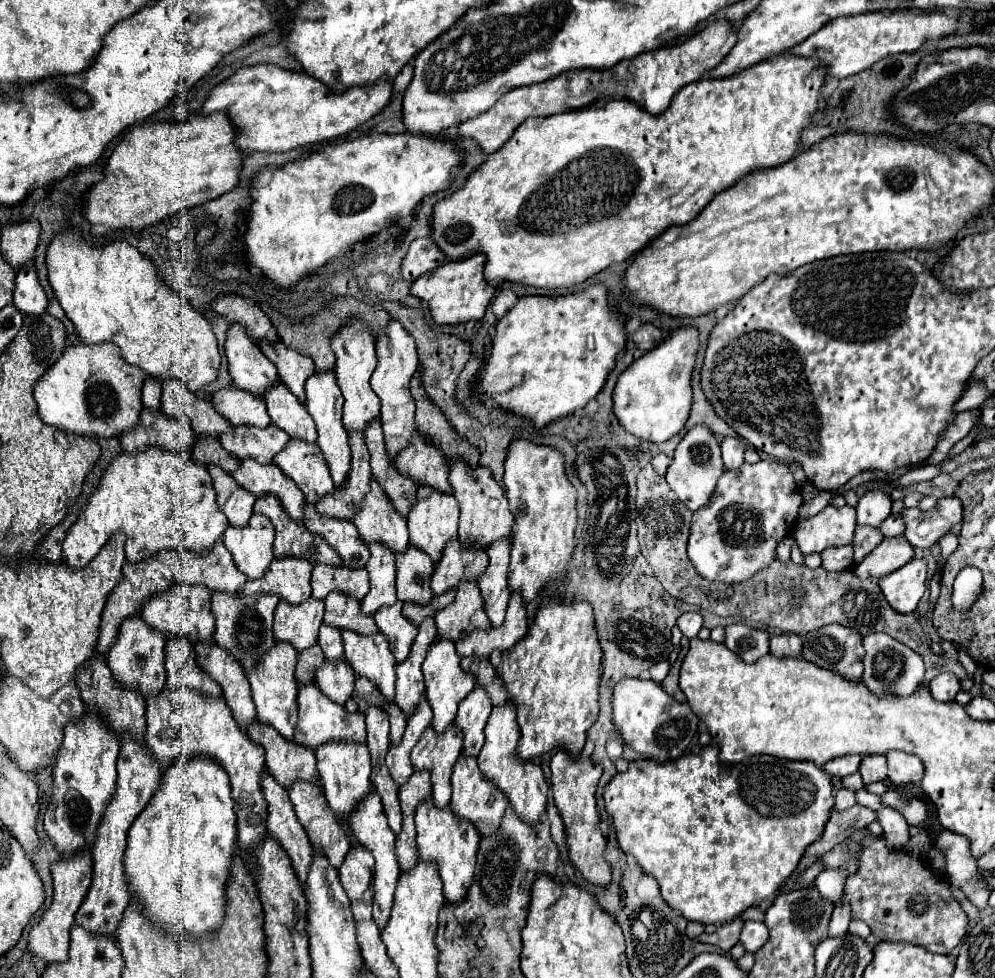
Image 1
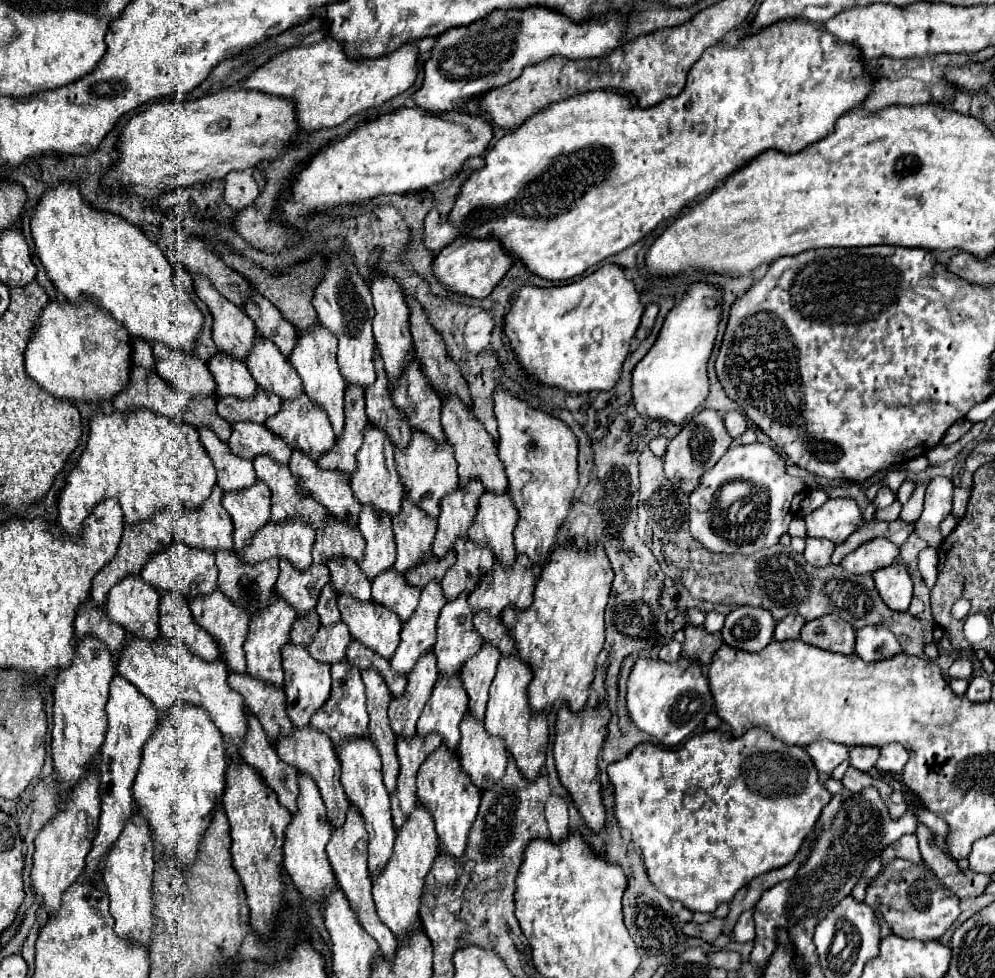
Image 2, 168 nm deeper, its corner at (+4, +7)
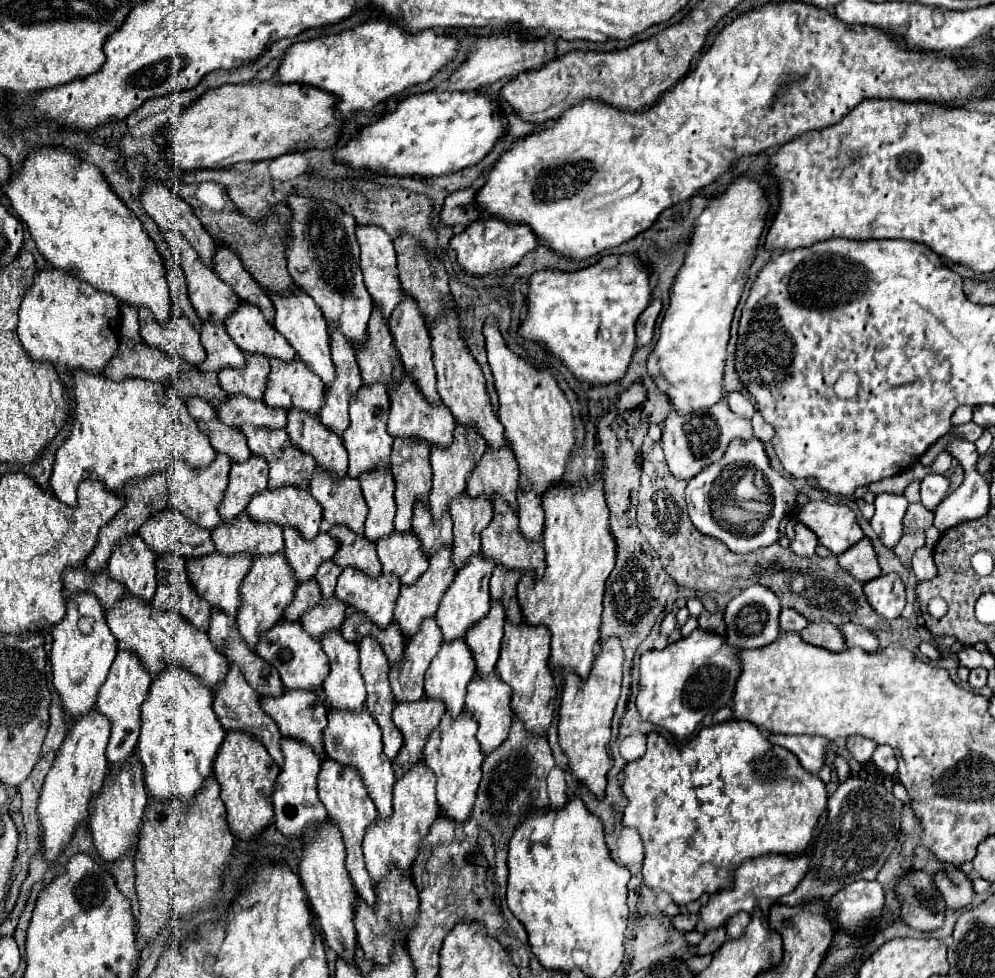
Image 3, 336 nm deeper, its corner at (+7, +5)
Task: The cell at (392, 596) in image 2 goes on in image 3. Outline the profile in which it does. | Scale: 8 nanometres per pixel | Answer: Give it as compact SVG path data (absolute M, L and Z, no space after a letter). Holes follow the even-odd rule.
M392 532L392 538L386 538L376 546L376 552L382 564L382 574L396 576L402 586L416 584L428 568L428 560L420 552L418 538L412 532L404 538Z

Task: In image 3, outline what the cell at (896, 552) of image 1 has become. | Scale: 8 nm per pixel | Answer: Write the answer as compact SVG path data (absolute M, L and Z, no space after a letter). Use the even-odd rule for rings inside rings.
M862 538L854 546L850 546L850 550L842 552L838 556L838 562L848 574L852 574L854 578L860 578L862 582L874 580L876 576L882 574L882 570L878 566L876 552L868 538Z

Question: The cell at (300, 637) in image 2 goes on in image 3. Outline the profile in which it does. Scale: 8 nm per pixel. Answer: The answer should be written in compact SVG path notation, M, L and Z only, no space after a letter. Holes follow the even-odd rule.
M316 580L304 582L304 586L298 586L298 588L296 588L292 606L288 606L288 614L284 614L284 618L286 618L288 622L300 622L300 618L304 616L304 612L306 612L310 606L316 606L318 600L320 600L320 588L318 588Z

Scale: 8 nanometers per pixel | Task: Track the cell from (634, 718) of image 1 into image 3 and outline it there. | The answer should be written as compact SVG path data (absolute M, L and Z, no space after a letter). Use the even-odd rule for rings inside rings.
M696 628L690 636L678 640L676 644L666 646L664 650L644 652L640 656L640 682L636 696L636 708L640 718L670 732L674 738L688 738L690 734L694 734L694 730L706 716L732 704L732 686L736 682L736 674L740 672L736 652L738 648L728 646L722 636L700 628Z

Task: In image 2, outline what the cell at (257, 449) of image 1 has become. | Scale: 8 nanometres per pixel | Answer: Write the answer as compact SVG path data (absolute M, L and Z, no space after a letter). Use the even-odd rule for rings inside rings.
M255 392L255 400L235 400L235 396L219 396L217 412L221 418L235 424L237 420L251 420L257 424L265 424L265 420L277 414L281 406L279 396L271 396L271 392Z

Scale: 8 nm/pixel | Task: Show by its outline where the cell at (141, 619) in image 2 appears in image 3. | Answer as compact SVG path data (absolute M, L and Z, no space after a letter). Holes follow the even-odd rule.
M136 534L136 538L128 538L128 542L120 542L120 546L116 546L108 562L108 574L112 580L122 582L130 596L150 604L156 594L154 560L152 550L148 550L144 540Z

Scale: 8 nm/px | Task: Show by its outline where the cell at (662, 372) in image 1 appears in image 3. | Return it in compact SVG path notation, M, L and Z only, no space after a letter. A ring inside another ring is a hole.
M738 178L726 188L726 192L712 198L706 210L696 220L684 266L680 268L676 282L670 290L670 306L660 324L660 338L646 360L646 370L650 378L654 380L658 390L668 396L670 406L678 414L704 410L722 398L722 368L726 360L726 344L730 340L730 322L742 296L742 288L748 280L748 268L752 264L754 248L764 228L766 210L768 204L764 200L762 186L754 180Z

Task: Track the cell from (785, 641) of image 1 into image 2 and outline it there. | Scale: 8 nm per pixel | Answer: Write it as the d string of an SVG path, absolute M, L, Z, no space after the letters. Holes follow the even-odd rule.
M785 616L783 620L777 622L775 626L775 640L793 640L793 638L799 638L799 632L803 628L805 620L803 616Z

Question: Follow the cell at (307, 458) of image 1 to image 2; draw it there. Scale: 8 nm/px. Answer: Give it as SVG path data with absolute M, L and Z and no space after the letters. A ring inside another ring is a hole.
M305 392L299 400L281 404L279 412L267 420L267 428L293 448L301 448L313 458L321 458L335 444L335 432L331 432L327 412L315 408Z

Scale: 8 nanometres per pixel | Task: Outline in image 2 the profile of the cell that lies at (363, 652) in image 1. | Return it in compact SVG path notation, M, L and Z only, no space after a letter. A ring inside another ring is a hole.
M339 596L341 620L349 626L349 632L355 640L361 640L373 652L379 652L383 658L391 658L401 632L401 620L389 608L375 604L373 600L361 602L353 596Z

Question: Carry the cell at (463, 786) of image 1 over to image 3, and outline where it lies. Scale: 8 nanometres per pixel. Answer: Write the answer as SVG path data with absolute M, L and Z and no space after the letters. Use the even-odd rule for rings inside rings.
M494 672L488 678L474 678L468 684L468 694L466 694L466 706L464 708L466 708L466 712L470 712L472 720L478 722L476 740L480 742L482 754L484 756L492 754L500 746L500 742L504 742L504 738L508 736L508 730L510 730L510 722L512 722L510 686L504 686L504 682L500 682Z

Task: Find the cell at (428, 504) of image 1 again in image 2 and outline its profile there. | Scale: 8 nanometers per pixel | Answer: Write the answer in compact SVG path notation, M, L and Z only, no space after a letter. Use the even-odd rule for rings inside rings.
M411 432L411 444L407 444L407 448L395 448L395 462L409 500L419 504L427 514L437 518L441 498L459 484L455 454L451 452L447 440L443 444L435 444L431 436L423 436L423 432Z

